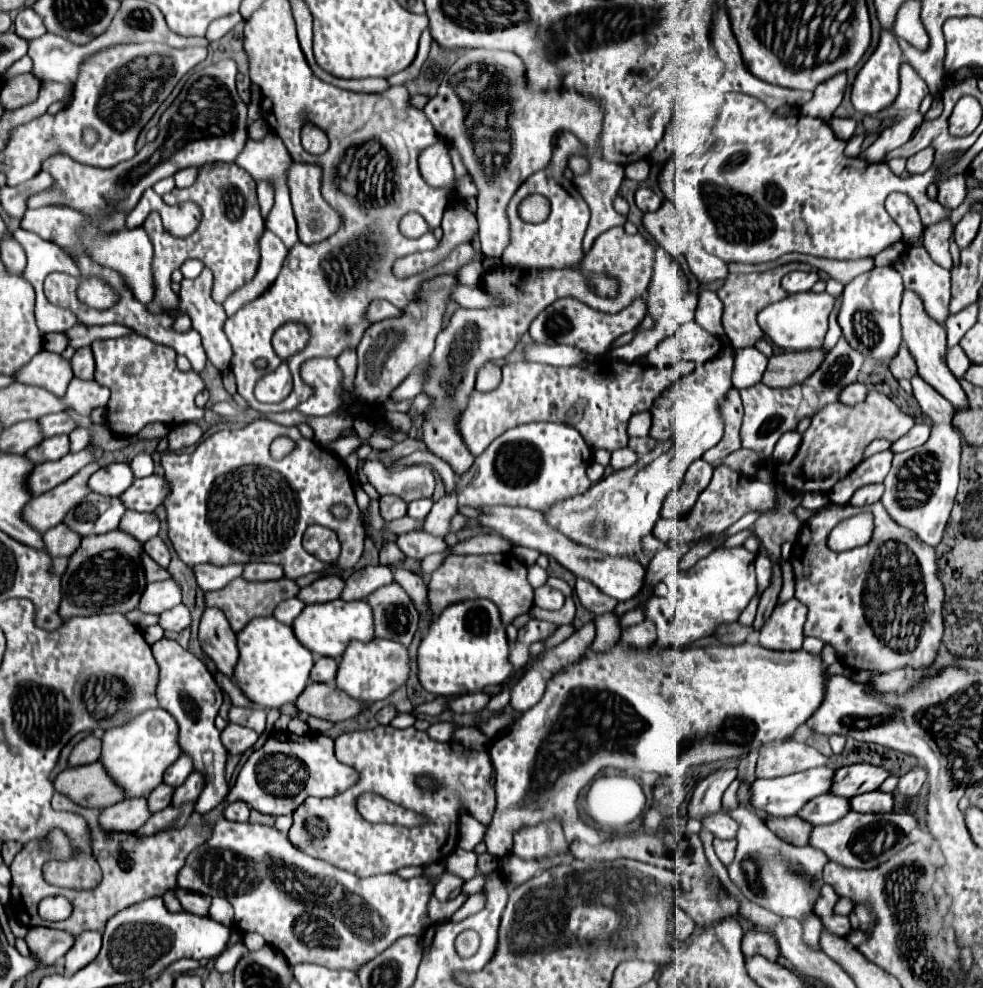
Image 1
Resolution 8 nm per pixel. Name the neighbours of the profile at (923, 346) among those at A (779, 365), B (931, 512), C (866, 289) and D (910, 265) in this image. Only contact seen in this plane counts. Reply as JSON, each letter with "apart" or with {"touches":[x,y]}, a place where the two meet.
{"A":"apart","B":{"touches":[935,390]},"C":{"touches":[900,316]},"D":{"touches":[923,305]}}

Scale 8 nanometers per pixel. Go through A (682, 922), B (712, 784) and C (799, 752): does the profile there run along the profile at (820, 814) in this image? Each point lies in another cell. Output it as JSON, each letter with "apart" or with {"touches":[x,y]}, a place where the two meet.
{"A":"apart","B":"apart","C":"apart"}

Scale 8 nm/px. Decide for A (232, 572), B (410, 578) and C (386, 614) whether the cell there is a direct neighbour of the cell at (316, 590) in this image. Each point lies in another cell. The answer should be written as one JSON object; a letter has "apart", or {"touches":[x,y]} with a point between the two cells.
{"A":"apart","B":"apart","C":"apart"}

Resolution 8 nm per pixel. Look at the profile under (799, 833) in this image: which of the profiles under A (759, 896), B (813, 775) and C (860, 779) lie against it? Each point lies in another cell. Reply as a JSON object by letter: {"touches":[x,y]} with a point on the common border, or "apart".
{"A":{"touches":[783,839]},"B":{"touches":[783,816]},"C":"apart"}

